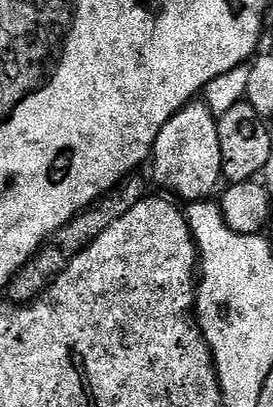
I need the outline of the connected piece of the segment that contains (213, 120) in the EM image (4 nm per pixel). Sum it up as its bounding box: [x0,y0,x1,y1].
[150,100,223,202]

